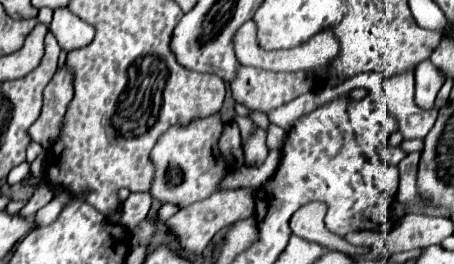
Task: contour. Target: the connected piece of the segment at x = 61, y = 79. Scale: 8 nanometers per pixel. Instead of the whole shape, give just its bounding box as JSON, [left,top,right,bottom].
[28,68,72,150]

